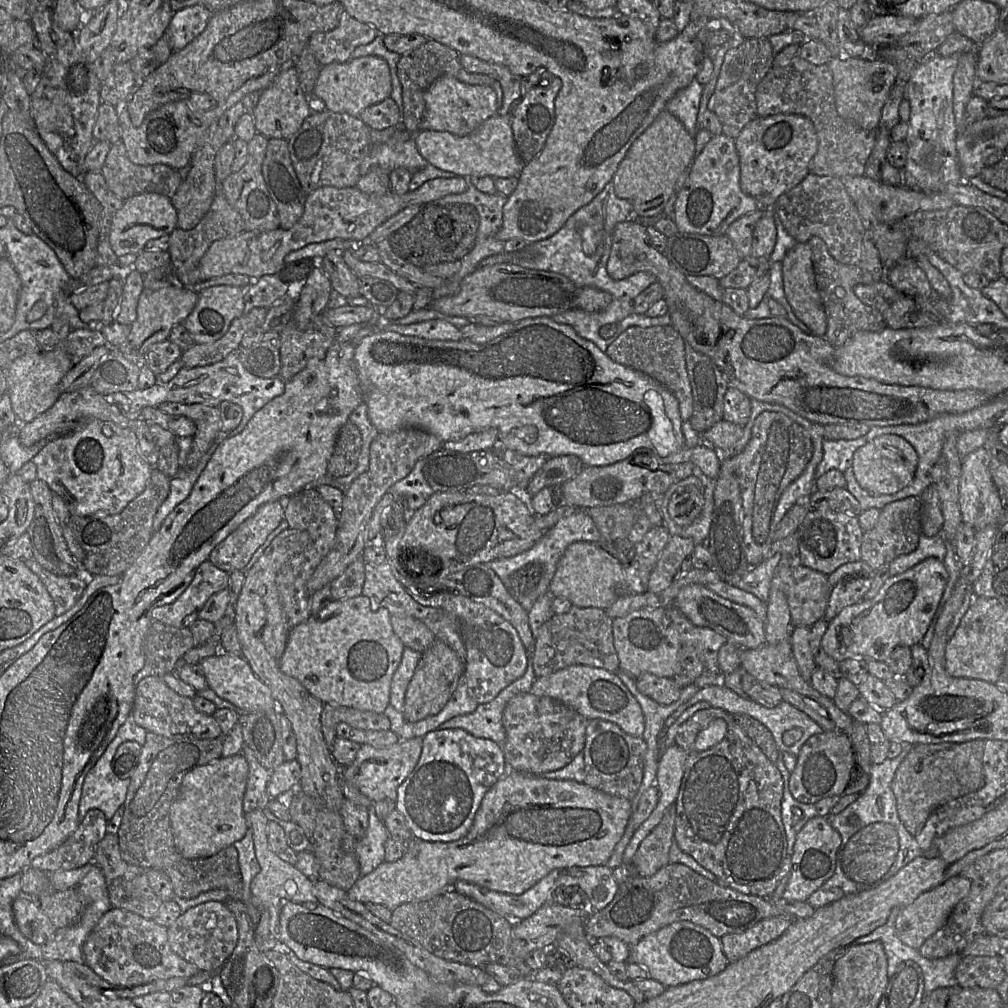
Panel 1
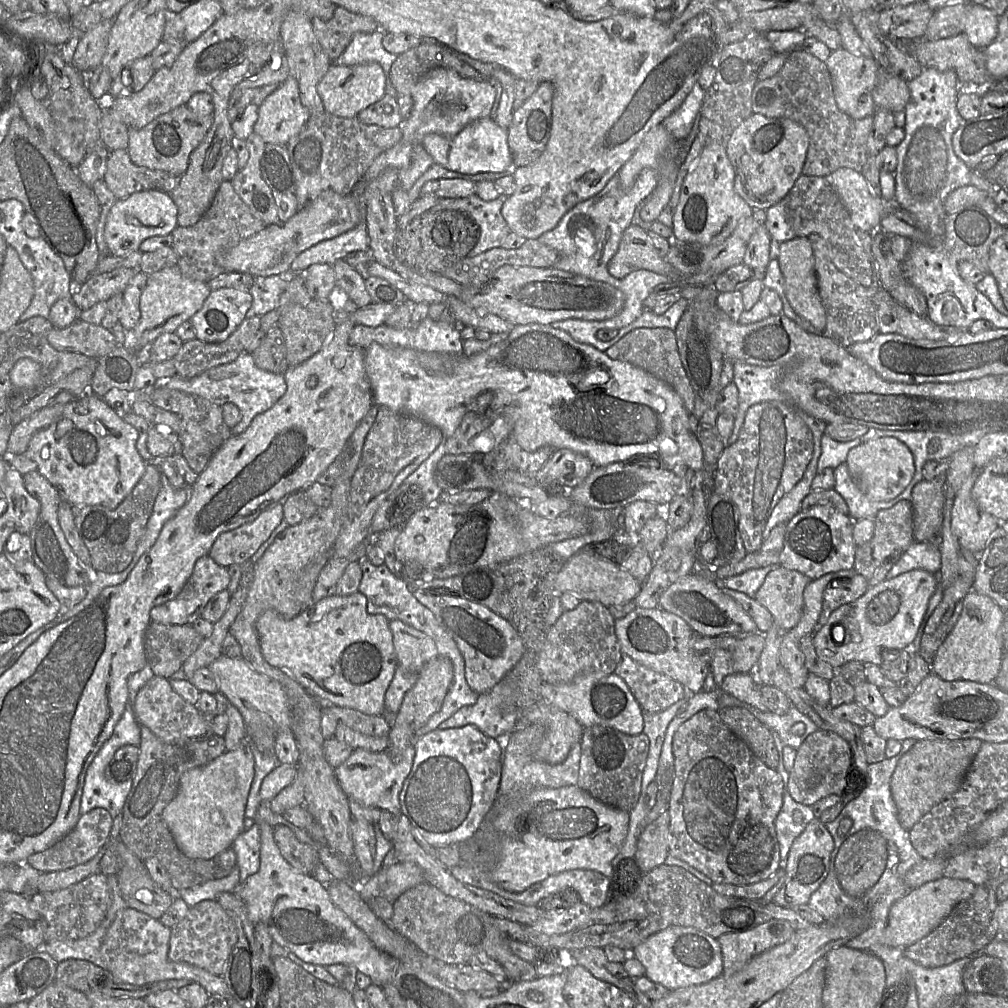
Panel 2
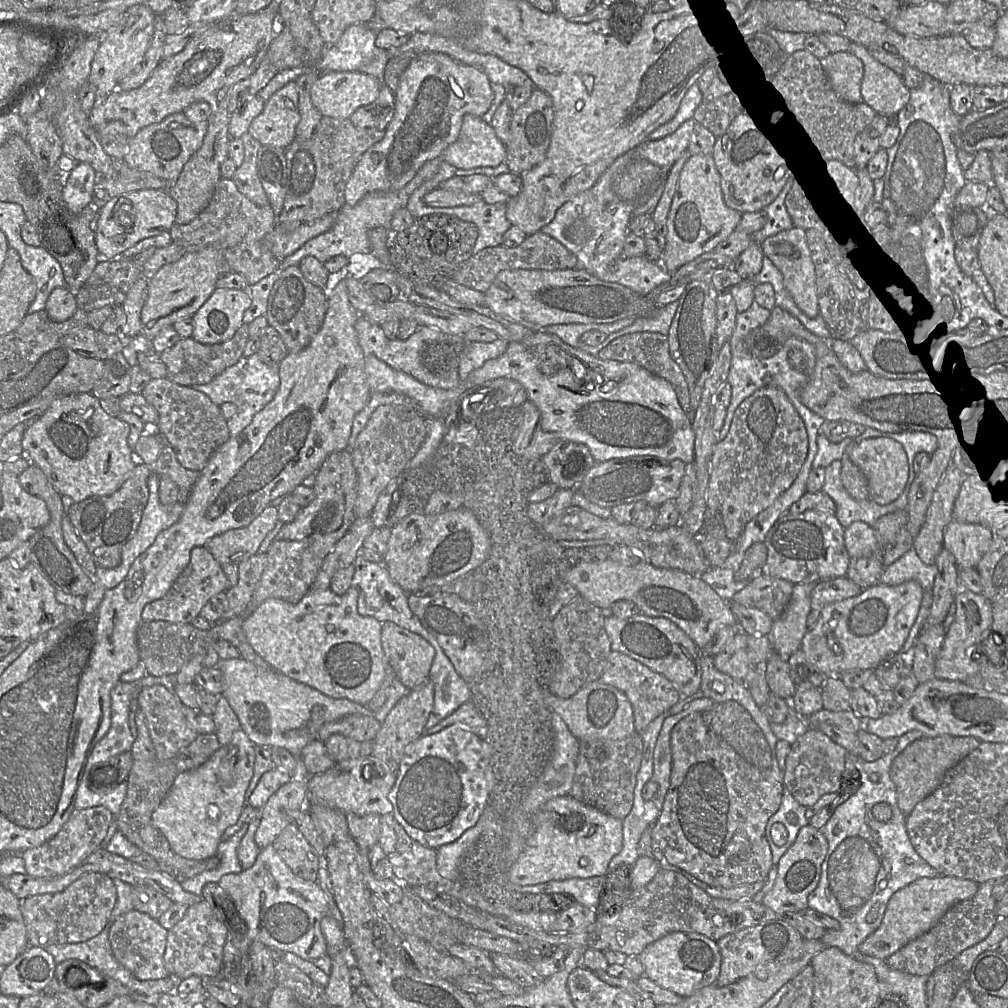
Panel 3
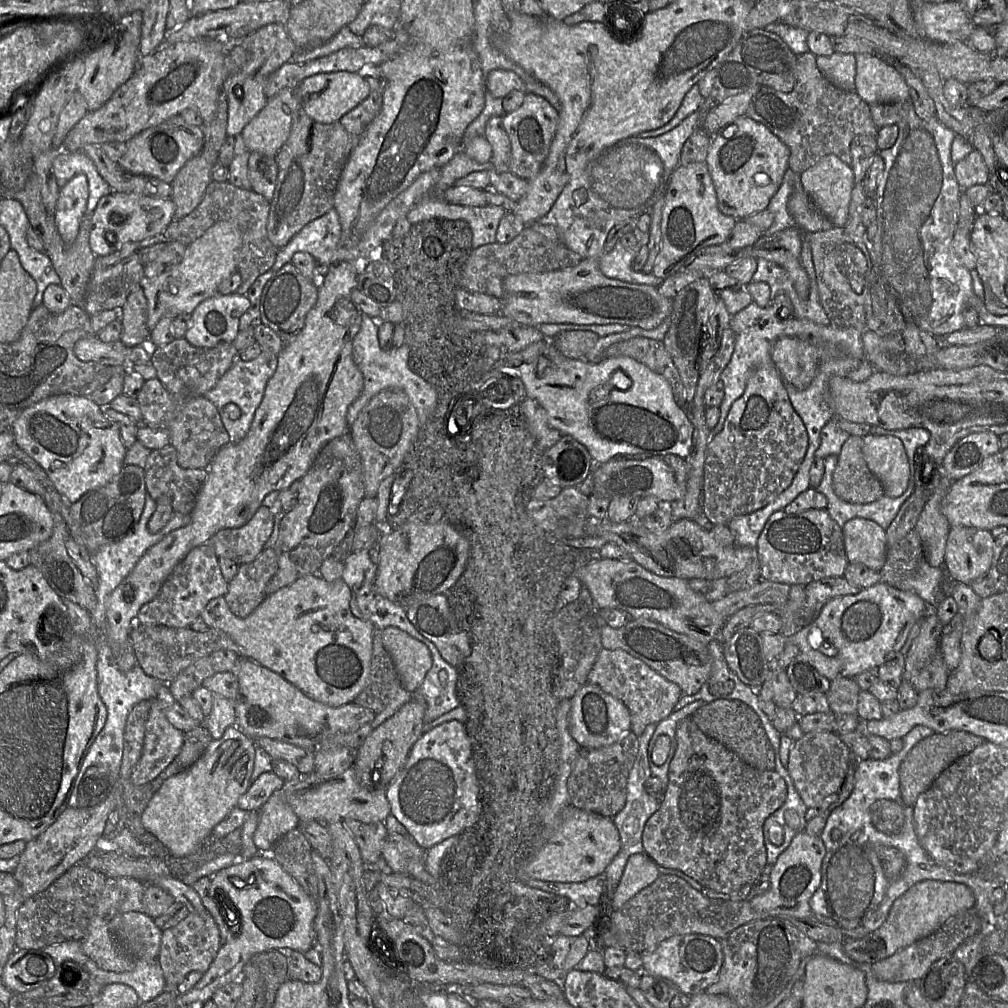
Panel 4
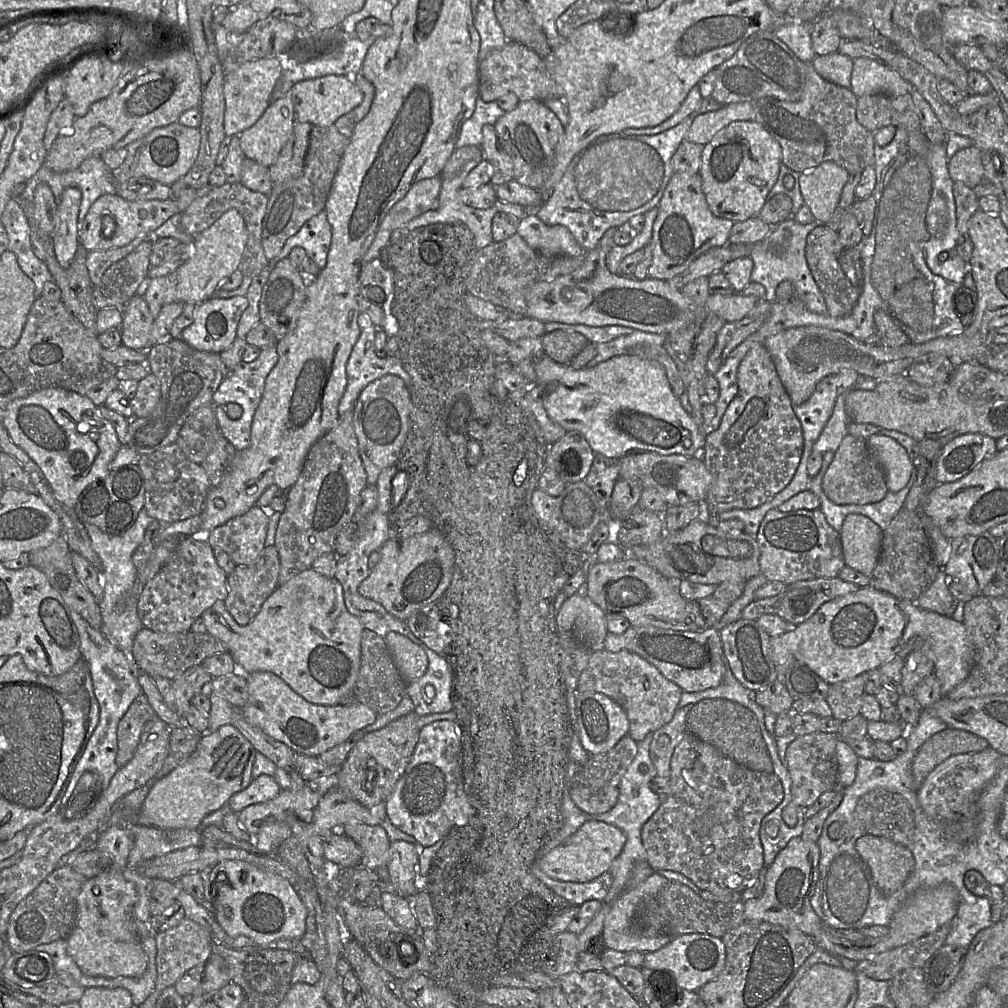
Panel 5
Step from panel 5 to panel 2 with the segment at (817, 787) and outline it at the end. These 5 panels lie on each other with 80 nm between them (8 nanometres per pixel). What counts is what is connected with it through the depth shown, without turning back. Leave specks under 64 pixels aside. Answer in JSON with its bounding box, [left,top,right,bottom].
[787,730,850,806]

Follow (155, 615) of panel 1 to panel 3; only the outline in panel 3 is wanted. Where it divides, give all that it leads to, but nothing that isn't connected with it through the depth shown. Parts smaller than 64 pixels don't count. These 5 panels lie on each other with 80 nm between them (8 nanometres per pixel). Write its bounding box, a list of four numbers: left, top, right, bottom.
[141,546,230,624]

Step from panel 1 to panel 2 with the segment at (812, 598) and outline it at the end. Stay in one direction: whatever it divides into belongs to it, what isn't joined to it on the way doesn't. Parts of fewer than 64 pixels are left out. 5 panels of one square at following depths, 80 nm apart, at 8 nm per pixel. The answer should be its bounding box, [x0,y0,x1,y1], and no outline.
[754,566,810,631]

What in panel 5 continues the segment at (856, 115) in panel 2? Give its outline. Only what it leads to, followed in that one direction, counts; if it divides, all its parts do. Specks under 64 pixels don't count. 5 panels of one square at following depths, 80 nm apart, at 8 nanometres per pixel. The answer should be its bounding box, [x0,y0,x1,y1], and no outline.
[812,51,853,89]

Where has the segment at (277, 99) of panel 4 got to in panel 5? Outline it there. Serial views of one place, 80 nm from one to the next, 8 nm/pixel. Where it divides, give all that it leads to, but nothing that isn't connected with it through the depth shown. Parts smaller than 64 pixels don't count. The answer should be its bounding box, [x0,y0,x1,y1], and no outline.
[240,93,294,167]

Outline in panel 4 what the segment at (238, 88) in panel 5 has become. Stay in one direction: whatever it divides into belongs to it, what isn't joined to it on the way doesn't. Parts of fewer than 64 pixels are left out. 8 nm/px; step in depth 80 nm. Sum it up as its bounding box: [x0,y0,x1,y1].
[227,73,268,137]

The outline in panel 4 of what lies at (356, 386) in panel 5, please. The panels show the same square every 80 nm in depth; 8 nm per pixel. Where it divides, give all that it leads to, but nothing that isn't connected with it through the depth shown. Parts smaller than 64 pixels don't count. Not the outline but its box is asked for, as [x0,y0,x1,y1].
[347,314,437,427]

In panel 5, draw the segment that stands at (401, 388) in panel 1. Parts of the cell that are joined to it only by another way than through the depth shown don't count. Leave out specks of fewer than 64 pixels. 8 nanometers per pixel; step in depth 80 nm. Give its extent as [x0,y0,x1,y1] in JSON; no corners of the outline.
[534,354,707,459]

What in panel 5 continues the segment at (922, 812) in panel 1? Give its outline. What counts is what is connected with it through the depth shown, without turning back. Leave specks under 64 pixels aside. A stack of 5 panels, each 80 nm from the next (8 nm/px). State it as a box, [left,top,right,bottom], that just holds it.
[912,728,989,790]

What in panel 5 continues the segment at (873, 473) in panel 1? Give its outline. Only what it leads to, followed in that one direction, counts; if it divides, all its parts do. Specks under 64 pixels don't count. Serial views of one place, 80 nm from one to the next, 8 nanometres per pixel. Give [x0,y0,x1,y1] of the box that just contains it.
[866,434,913,492]

